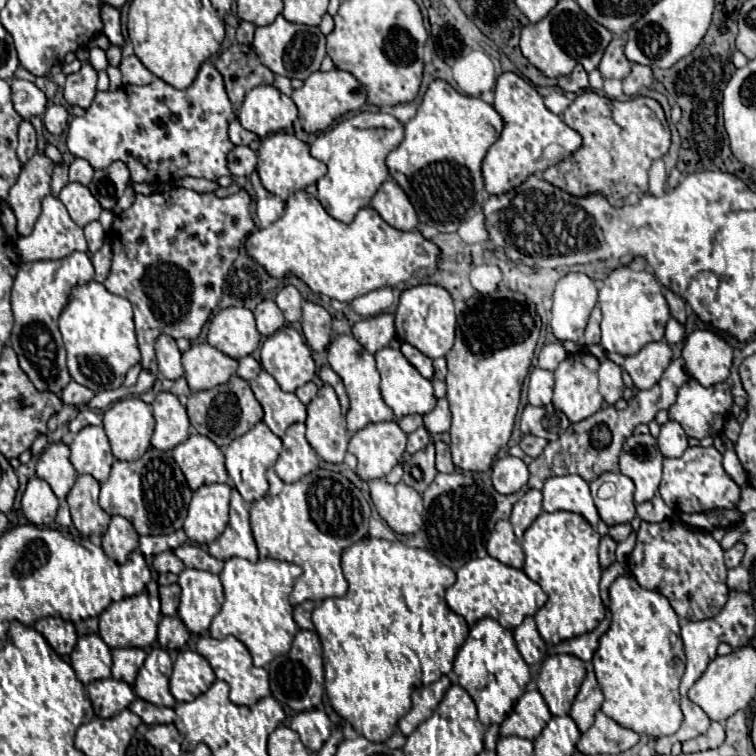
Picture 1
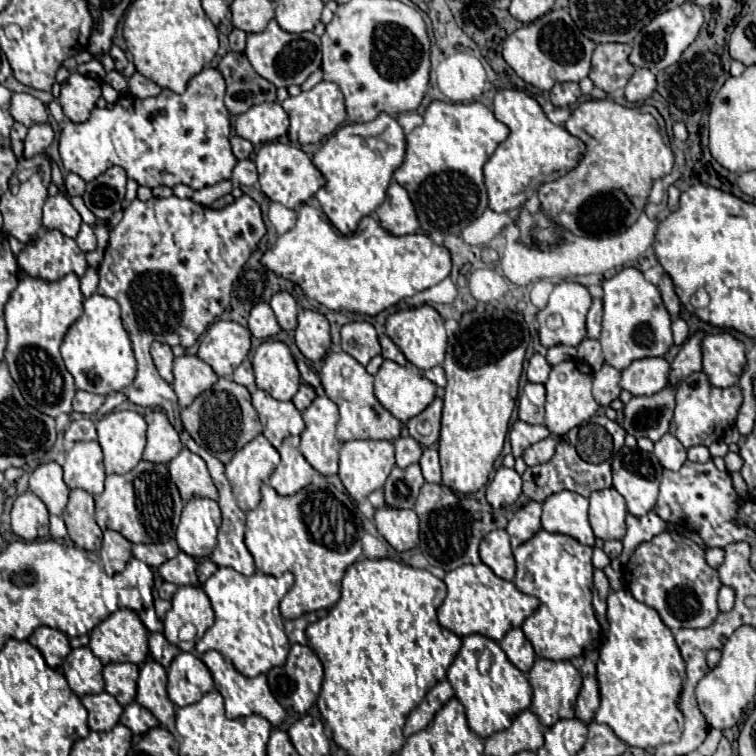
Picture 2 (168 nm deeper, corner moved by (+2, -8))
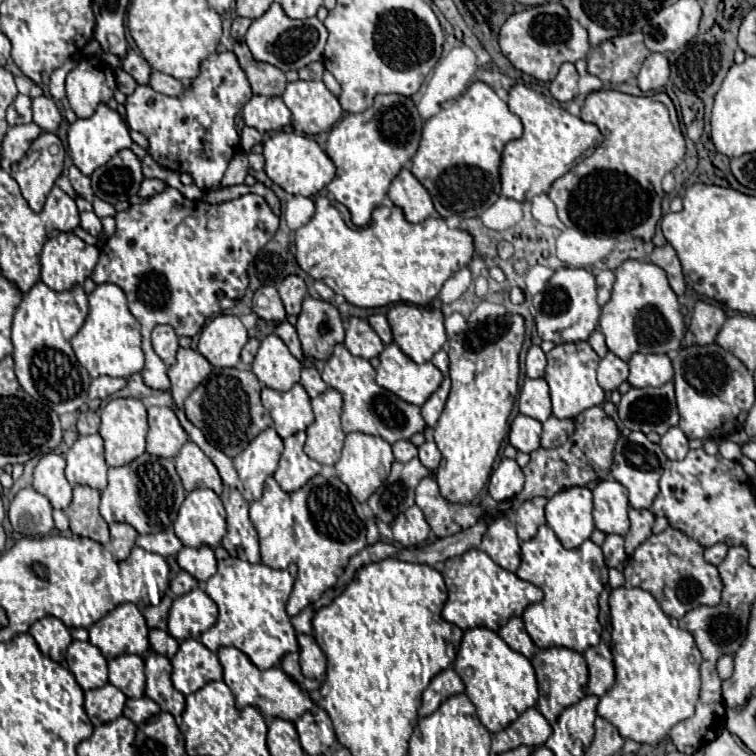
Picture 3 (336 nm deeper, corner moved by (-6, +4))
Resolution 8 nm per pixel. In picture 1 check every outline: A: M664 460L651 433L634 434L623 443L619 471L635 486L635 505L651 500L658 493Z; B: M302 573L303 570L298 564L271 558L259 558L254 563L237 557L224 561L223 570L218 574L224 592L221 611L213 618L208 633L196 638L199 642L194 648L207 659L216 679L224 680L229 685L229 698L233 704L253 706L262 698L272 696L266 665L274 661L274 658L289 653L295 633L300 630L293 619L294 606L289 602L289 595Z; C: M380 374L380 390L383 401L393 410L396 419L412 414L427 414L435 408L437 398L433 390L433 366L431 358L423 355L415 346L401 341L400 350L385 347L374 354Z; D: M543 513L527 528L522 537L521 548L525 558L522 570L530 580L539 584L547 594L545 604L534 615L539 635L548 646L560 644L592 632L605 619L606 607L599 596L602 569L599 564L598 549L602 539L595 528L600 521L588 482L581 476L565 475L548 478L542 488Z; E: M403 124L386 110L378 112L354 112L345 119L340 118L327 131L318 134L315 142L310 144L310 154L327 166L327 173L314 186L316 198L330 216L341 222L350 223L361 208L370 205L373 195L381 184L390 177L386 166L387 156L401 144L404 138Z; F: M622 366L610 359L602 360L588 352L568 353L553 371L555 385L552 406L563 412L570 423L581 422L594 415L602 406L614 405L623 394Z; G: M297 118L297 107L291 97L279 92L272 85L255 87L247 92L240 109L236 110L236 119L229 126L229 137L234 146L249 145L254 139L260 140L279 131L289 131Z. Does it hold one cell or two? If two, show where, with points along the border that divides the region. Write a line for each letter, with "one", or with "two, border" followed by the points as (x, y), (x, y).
A: one
B: two, border (206, 634), (217, 639), (234, 635), (244, 645), (252, 662), (265, 667)
C: two, border (400, 350), (402, 355), (424, 377), (431, 379)
D: two, border (544, 512), (564, 510), (578, 513), (594, 529)
E: one
F: two, border (601, 361), (597, 369), (597, 388), (605, 405)
G: two, border (236, 119), (247, 129), (257, 137)

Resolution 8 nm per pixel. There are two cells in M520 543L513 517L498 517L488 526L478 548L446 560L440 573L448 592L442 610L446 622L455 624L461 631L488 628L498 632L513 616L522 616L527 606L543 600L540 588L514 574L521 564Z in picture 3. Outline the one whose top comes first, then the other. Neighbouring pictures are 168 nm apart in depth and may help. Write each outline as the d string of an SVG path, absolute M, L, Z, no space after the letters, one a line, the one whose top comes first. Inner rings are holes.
M498 517L488 526L478 549L509 572L517 572L521 564L520 538L513 517Z
M471 548L461 556L446 560L444 566L440 574L445 581L448 598L442 616L446 622L461 628L461 631L488 628L498 632L513 616L522 616L527 606L543 600L544 594L540 588L504 570L481 549Z

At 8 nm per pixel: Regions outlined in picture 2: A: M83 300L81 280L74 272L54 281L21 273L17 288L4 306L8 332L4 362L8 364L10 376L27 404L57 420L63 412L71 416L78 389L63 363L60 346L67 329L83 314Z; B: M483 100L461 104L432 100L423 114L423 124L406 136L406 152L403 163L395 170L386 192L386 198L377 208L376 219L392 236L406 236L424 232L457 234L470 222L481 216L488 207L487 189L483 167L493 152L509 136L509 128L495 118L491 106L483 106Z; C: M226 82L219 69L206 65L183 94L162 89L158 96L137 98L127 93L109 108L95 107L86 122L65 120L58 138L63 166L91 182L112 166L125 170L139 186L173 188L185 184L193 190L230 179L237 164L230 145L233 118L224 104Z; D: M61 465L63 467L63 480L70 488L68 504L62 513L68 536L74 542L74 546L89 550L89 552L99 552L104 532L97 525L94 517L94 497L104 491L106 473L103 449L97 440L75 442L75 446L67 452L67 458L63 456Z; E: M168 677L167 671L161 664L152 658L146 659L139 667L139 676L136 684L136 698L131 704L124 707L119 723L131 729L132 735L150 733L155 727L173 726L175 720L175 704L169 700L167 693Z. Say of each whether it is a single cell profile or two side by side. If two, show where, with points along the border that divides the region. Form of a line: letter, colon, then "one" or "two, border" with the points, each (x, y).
A: one
B: two, border (392, 179), (404, 189), (412, 203), (419, 231)
C: one
D: two, border (70, 489), (75, 487), (81, 488), (93, 497)
E: two, border (135, 701), (144, 707), (161, 725)

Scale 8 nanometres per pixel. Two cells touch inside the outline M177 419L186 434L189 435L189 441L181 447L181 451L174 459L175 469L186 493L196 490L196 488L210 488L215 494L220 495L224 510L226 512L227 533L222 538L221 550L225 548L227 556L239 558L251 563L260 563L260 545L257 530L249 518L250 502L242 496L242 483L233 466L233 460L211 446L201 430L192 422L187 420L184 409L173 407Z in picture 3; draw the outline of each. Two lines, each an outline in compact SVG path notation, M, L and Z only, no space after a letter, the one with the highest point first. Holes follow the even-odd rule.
M173 407L173 409L183 430L185 430L186 434L189 435L191 441L195 442L195 444L203 450L203 453L211 459L211 462L215 464L217 471L222 478L224 488L222 494L220 494L220 498L226 512L227 533L225 533L225 537L222 538L221 550L225 548L225 550L227 550L227 552L225 552L227 556L239 558L246 562L260 563L258 534L251 522L251 519L249 518L250 502L247 502L245 497L242 496L242 483L240 483L237 471L233 466L232 458L226 456L223 452L221 452L221 450L217 450L217 448L214 448L214 446L211 446L211 444L207 442L207 439L205 439L201 430L199 430L199 428L197 428L192 422L187 420L184 409L177 409L177 407Z
M191 439L181 447L174 464L186 493L196 488L210 488L215 494L222 494L224 487L217 467Z

